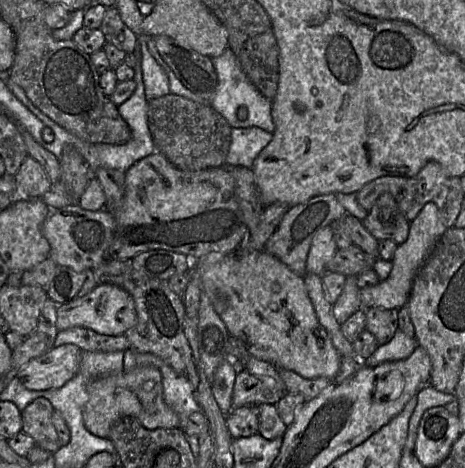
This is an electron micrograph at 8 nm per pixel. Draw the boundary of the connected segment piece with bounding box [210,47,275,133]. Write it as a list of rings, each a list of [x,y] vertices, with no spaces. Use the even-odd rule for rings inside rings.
[[[228,47],[222,55],[211,59],[217,73],[218,85],[210,105],[227,120],[232,128],[260,127],[267,132],[274,133],[272,101],[263,96],[248,80],[240,68],[235,53]],[[240,106],[247,108],[248,116],[245,120],[237,117],[237,110]]]

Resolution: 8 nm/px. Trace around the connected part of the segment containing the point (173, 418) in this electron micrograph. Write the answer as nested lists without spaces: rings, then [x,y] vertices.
[[[136,367],[113,376],[98,377],[89,384],[88,393],[83,421],[85,428],[96,437],[108,438],[113,424],[123,417],[134,417],[149,430],[180,426],[178,414],[164,401],[162,374],[155,367]]]

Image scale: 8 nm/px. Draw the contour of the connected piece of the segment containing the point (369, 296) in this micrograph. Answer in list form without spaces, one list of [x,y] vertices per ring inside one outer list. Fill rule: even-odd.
[[[432,202],[424,205],[416,218],[410,222],[409,227],[407,240],[397,245],[388,278],[377,285],[360,289],[359,295],[364,310],[372,307],[400,309],[406,306],[416,274],[429,258],[440,237],[448,229],[440,219],[438,207]]]

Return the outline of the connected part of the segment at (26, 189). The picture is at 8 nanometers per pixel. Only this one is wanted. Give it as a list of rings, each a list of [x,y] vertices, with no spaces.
[[[29,155],[21,164],[14,180],[16,192],[13,198],[42,198],[52,186],[43,167]]]

